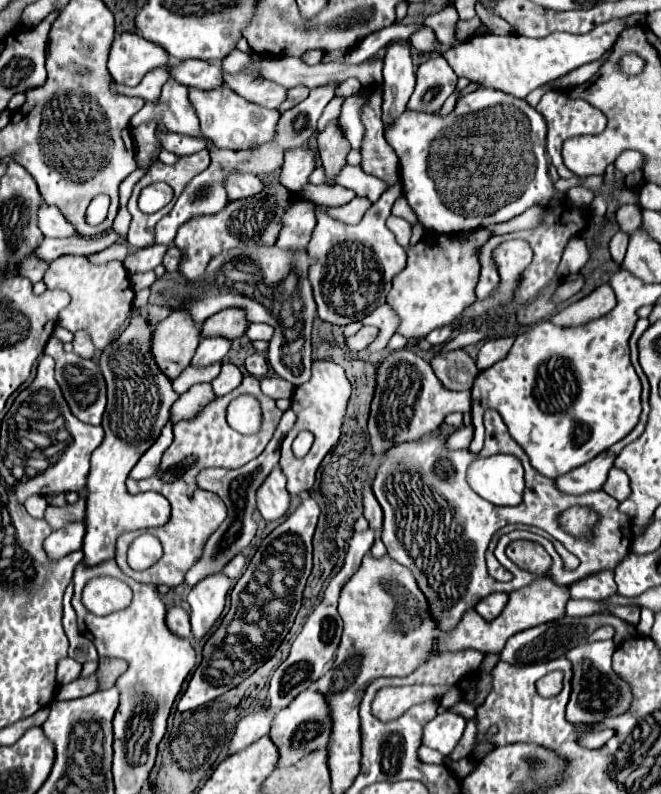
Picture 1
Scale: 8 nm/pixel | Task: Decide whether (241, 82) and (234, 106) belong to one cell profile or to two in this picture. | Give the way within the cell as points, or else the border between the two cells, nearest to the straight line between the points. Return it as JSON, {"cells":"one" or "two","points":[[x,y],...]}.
{"cells":"two","points":[[223,86],[226,86],[230,91],[233,91],[236,95],[250,103],[277,110]]}

